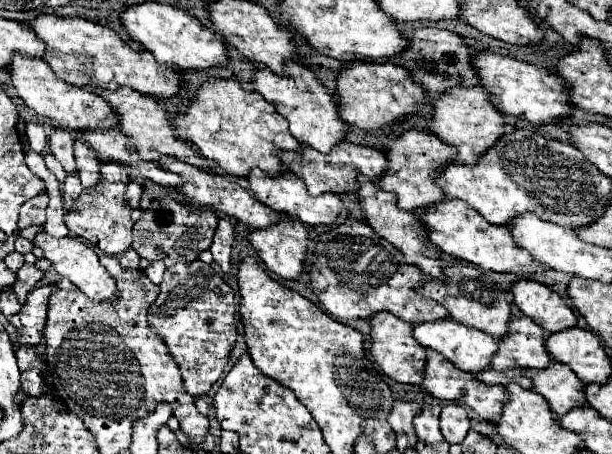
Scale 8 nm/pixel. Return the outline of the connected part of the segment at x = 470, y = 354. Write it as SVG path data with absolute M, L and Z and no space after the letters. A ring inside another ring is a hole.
M442 318L438 322L420 322L414 326L412 336L416 338L418 344L422 344L424 348L432 348L432 350L440 352L454 366L458 366L460 370L466 370L466 372L486 370L492 354L498 350L496 340L490 334L474 330L472 326L462 326L460 322L454 322L452 318Z

